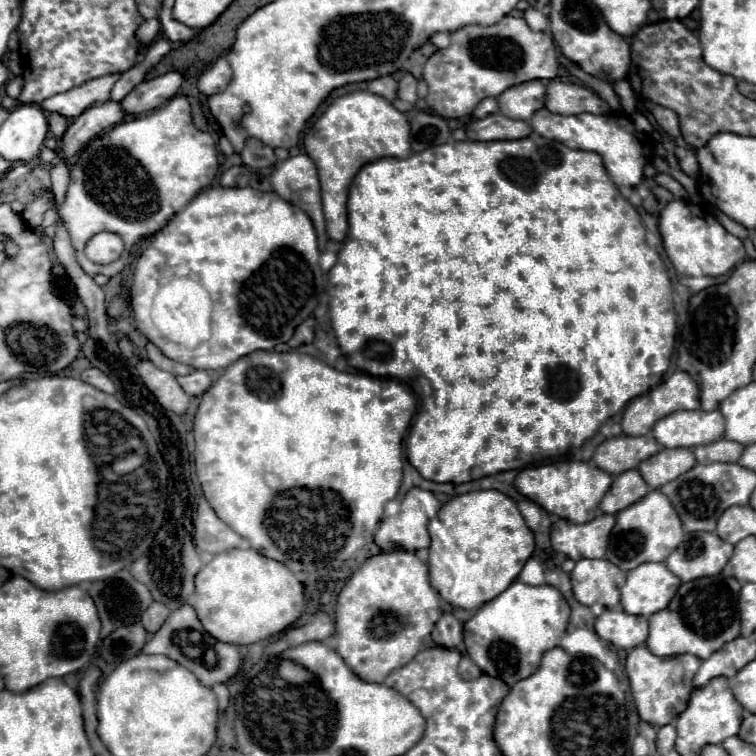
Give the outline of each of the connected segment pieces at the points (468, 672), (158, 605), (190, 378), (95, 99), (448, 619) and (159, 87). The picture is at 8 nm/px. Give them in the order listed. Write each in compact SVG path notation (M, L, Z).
M462 656L460 664L458 664L458 676L460 676L462 680L474 680L474 678L478 678L480 674L482 674L480 668L478 668L468 656Z
M152 602L148 606L148 610L144 610L144 614L142 614L142 626L150 634L154 634L162 626L162 622L168 618L168 614L170 614L170 610L162 602Z
M192 370L192 372L186 374L186 376L178 376L178 384L182 386L182 390L184 390L186 394L190 394L190 396L200 396L200 394L204 394L204 392L210 388L212 376L210 376L210 372L206 372L206 370Z
M108 74L108 76L94 78L90 82L84 82L78 88L72 88L68 92L46 98L40 104L40 108L44 112L58 112L66 118L76 118L86 108L90 108L94 104L100 104L100 102L108 102L110 100L110 90L112 90L112 86L116 84L118 78L120 78L120 74Z
M444 614L436 622L432 630L432 640L444 648L456 648L462 644L462 624L454 618L454 614Z
M176 70L156 76L152 80L144 80L144 82L140 82L140 86L136 86L136 90L132 90L122 100L122 106L128 114L152 112L176 96L182 80L184 80L182 74Z

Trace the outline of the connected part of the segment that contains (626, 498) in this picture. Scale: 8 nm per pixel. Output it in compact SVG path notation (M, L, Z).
M626 470L624 474L616 476L610 490L604 494L600 502L600 510L606 514L616 514L624 510L624 506L630 506L632 502L638 502L648 494L648 484L640 476L638 470Z

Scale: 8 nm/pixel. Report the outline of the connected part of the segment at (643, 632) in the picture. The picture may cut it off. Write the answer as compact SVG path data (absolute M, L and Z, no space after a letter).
M606 608L596 618L594 628L602 640L624 650L642 646L648 638L648 618L626 614L620 608Z

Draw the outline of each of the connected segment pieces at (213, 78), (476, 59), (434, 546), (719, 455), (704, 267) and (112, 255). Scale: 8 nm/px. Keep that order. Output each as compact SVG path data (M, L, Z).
M218 58L212 68L208 72L204 72L198 80L198 90L206 96L212 96L212 94L218 94L222 92L228 82L232 80L232 68L228 64L226 58Z
M504 16L504 20L494 26L462 26L450 34L450 46L436 50L424 66L422 78L428 84L426 104L438 116L462 118L468 116L480 100L500 96L514 84L532 78L556 78L558 68L552 36L530 30L524 18Z
M476 490L450 498L438 510L436 518L430 520L428 532L432 538L428 560L432 590L436 590L436 594L440 594L448 604L466 610L476 610L484 602L496 598L500 590L506 590L518 578L522 566L534 552L534 534L526 526L516 502L498 490Z
M726 438L694 448L698 462L738 462L742 452L744 452L742 444L726 440Z
M672 200L660 210L658 230L662 234L664 250L678 274L680 284L692 292L700 292L712 284L720 284L728 274L746 260L746 250L740 238L726 232L712 214L698 214L684 200Z
M100 232L86 244L86 256L96 264L110 264L120 258L124 250L124 242L118 234L112 232Z

